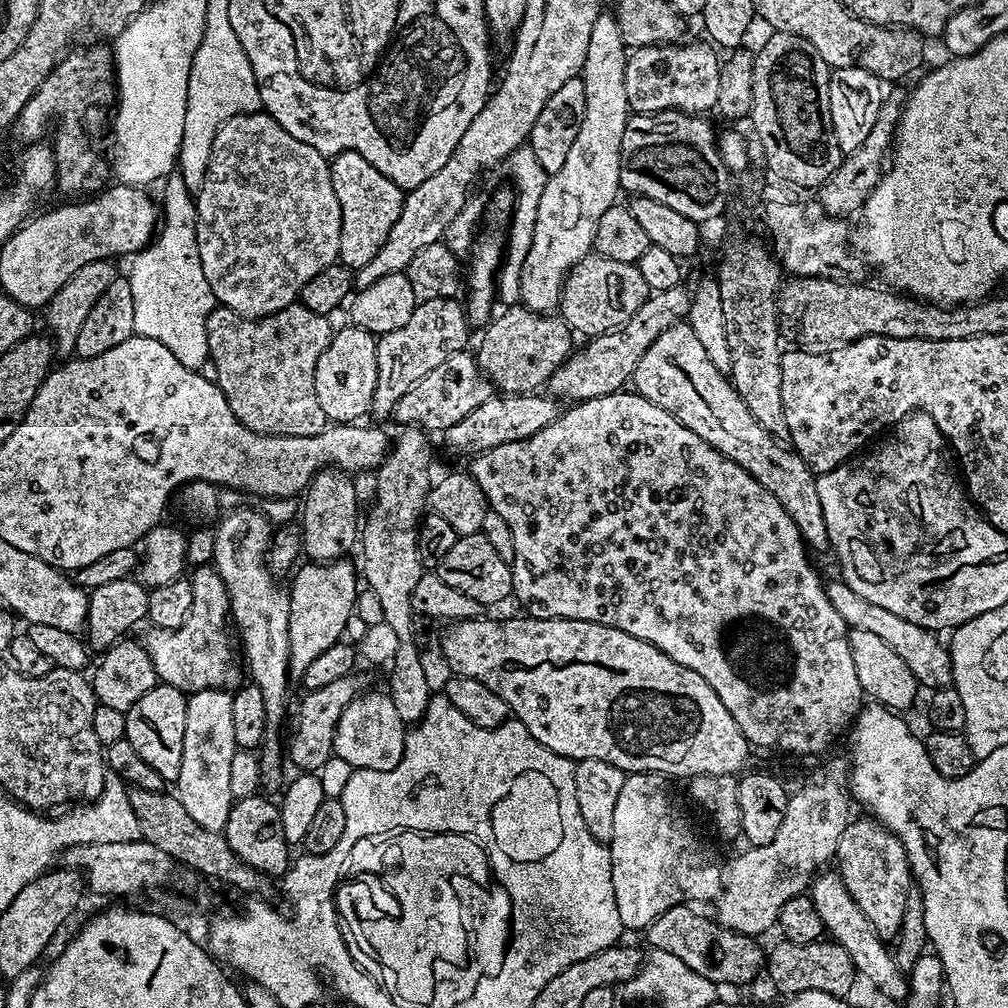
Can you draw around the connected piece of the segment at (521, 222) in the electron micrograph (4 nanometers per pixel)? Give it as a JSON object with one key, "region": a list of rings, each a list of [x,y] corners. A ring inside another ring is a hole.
{"region":[[[531,146],[513,152],[506,161],[506,168],[512,171],[511,183],[516,193],[516,209],[512,211],[512,222],[506,233],[506,255],[498,277],[498,300],[501,305],[512,306],[520,298],[522,262],[526,262],[526,254],[530,254],[530,242],[534,242],[534,222],[538,222],[538,202],[542,199],[542,190],[546,190],[549,175],[546,170],[542,170],[538,158],[534,158]]]}

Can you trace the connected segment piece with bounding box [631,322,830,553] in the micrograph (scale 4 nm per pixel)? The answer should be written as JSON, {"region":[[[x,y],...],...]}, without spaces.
{"region":[[[687,322],[670,326],[670,330],[662,330],[662,334],[654,338],[654,346],[650,346],[646,354],[642,354],[642,362],[638,362],[638,370],[632,375],[631,383],[635,391],[650,402],[654,402],[654,406],[662,406],[666,414],[674,414],[674,418],[678,418],[678,422],[682,422],[686,430],[694,430],[694,434],[698,434],[702,442],[710,442],[710,446],[714,446],[718,454],[730,458],[730,462],[738,462],[742,470],[746,470],[762,486],[766,486],[766,490],[770,490],[770,494],[774,494],[774,498],[782,502],[786,514],[794,518],[794,526],[798,526],[800,536],[809,549],[817,548],[818,551],[826,553],[829,551],[826,514],[822,514],[822,501],[818,499],[817,473],[813,472],[807,462],[791,447],[770,436],[760,425],[758,418],[750,414],[746,402],[742,402],[738,390],[734,390],[731,379],[720,372],[718,366],[710,362],[710,358],[706,358],[702,341],[695,336],[694,330]]]}

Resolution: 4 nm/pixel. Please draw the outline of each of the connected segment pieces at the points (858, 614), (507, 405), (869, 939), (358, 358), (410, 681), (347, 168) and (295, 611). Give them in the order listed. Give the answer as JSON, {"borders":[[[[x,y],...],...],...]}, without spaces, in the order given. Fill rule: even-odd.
{"borders":[[[[843,578],[835,579],[827,581],[828,597],[834,610],[842,614],[849,629],[866,630],[869,634],[882,638],[882,642],[886,642],[886,646],[890,646],[890,650],[894,650],[894,654],[898,654],[898,658],[902,658],[902,662],[910,666],[910,674],[914,674],[914,678],[925,689],[946,688],[952,684],[952,653],[949,645],[945,641],[943,644],[936,637],[939,635],[933,629],[923,628],[914,622],[906,622],[906,618],[898,618],[898,614],[890,614],[890,610],[882,610],[882,606],[874,606],[874,602],[866,602],[866,598],[858,598],[858,594],[850,590],[850,586]]],[[[494,394],[489,400],[482,402],[482,406],[470,410],[466,418],[461,418],[457,424],[447,428],[442,434],[442,440],[450,451],[475,458],[486,450],[494,450],[494,446],[506,446],[506,442],[518,442],[522,438],[538,434],[538,430],[550,426],[550,422],[560,417],[561,411],[561,401],[551,394]]],[[[821,871],[810,887],[814,910],[818,912],[818,916],[824,923],[825,933],[830,934],[831,939],[840,944],[842,950],[846,950],[846,954],[850,954],[857,973],[870,978],[878,986],[878,990],[882,990],[893,1002],[906,999],[908,997],[908,977],[899,968],[889,945],[881,940],[880,935],[874,930],[870,918],[866,918],[866,914],[862,914],[862,910],[858,910],[858,902],[854,902],[854,898],[850,898],[850,890],[846,890],[839,871],[828,871]]],[[[337,327],[333,331],[330,346],[322,350],[322,358],[318,358],[318,366],[314,370],[314,394],[318,394],[318,406],[322,406],[322,414],[326,414],[329,422],[337,424],[351,424],[364,418],[360,416],[369,415],[374,398],[374,382],[378,382],[377,337],[365,328],[347,327]]],[[[408,426],[403,429],[400,437],[395,437],[394,443],[388,449],[379,468],[375,469],[376,476],[376,497],[372,500],[372,509],[368,512],[368,525],[362,528],[362,548],[364,544],[364,568],[362,564],[362,580],[372,587],[372,592],[376,595],[376,600],[380,603],[379,615],[387,624],[394,629],[394,634],[398,634],[398,652],[394,654],[388,672],[388,685],[386,691],[390,702],[398,709],[398,718],[406,726],[417,724],[426,714],[426,706],[430,706],[434,695],[434,689],[428,685],[428,672],[424,669],[424,660],[421,649],[417,648],[412,637],[413,611],[410,606],[410,594],[414,594],[414,585],[418,583],[418,578],[422,571],[420,555],[418,554],[418,542],[416,541],[416,529],[420,526],[420,521],[426,512],[428,504],[428,494],[432,490],[434,475],[428,467],[432,464],[432,444],[429,433],[423,428]]],[[[354,150],[340,152],[330,160],[330,178],[334,182],[334,194],[338,194],[338,206],[342,210],[342,234],[340,235],[339,263],[353,270],[366,266],[374,254],[382,250],[382,242],[390,234],[390,226],[398,222],[406,195],[382,170],[374,170],[362,154]]],[[[341,558],[328,564],[304,562],[304,565],[301,563],[295,569],[297,572],[292,580],[292,589],[287,589],[286,592],[289,606],[289,666],[293,677],[299,678],[306,666],[310,666],[314,658],[318,658],[318,654],[341,643],[344,627],[354,615],[355,608],[352,607],[356,604],[358,568],[350,561],[351,559]]]]}

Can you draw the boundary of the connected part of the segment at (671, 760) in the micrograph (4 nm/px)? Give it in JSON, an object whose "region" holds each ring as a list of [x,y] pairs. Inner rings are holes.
{"region":[[[519,614],[513,620],[484,620],[485,618],[477,618],[474,620],[458,620],[447,625],[448,628],[444,632],[444,641],[441,642],[440,648],[444,651],[444,660],[452,667],[451,671],[457,676],[465,676],[466,678],[474,678],[478,682],[482,682],[486,686],[490,686],[490,690],[494,690],[494,694],[498,694],[504,701],[508,703],[508,711],[515,719],[520,721],[522,726],[526,726],[526,730],[530,730],[530,734],[542,746],[546,746],[550,750],[554,750],[554,754],[562,754],[567,760],[577,762],[584,759],[598,759],[599,761],[608,762],[612,766],[621,769],[625,774],[634,772],[658,772],[665,778],[673,778],[672,776],[684,776],[683,778],[691,778],[693,776],[705,776],[705,774],[718,774],[719,776],[736,776],[737,773],[745,767],[744,763],[748,760],[748,752],[750,753],[750,745],[748,739],[742,734],[742,730],[738,730],[738,722],[734,722],[734,718],[730,714],[730,710],[726,710],[726,706],[722,706],[722,698],[718,698],[718,694],[714,694],[714,690],[710,690],[710,686],[706,682],[706,678],[702,678],[702,674],[694,674],[694,670],[690,670],[686,666],[682,666],[678,662],[674,662],[674,658],[670,658],[662,650],[658,650],[650,642],[642,642],[642,638],[634,638],[634,634],[626,634],[622,630],[618,630],[614,626],[602,626],[598,622],[582,622],[581,620],[543,620],[542,618],[534,618],[527,614]]]}

